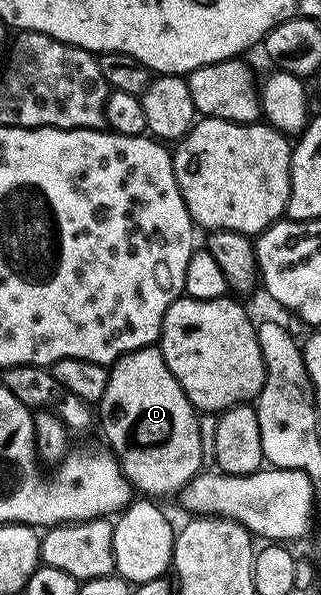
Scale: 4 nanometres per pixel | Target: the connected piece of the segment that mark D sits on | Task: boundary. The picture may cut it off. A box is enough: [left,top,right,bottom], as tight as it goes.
[100,346,204,497]

